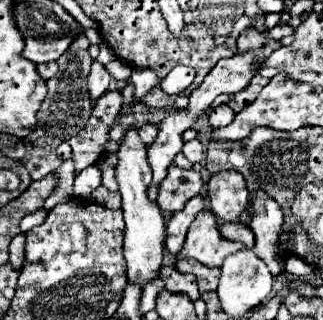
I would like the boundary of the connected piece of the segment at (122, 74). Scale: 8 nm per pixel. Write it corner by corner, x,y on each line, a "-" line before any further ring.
112,60
108,64
104,64
104,68
108,70
108,74
116,80
128,80
132,74
132,68
128,68
126,64
120,64
120,60

